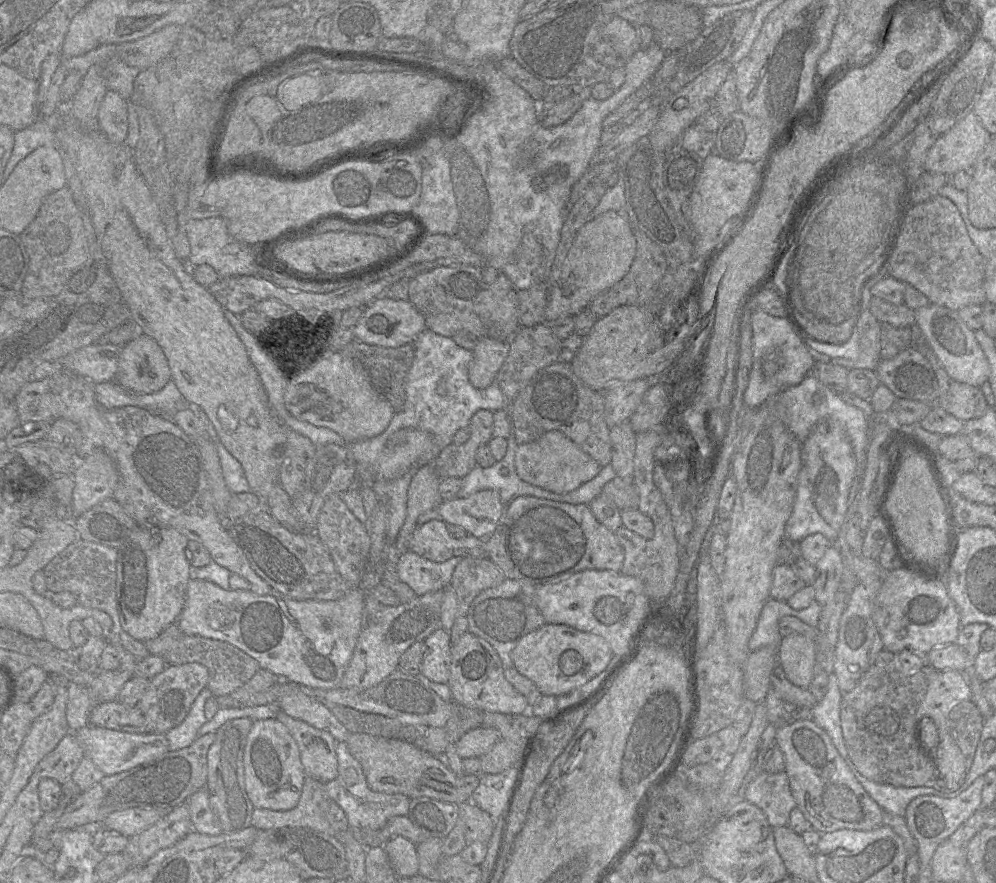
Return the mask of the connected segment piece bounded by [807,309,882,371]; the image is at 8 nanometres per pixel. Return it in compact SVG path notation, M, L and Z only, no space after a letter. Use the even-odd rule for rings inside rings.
M869 309L862 310L860 317L857 319L855 328L859 337L859 357L857 360L849 360L844 358L831 358L822 354L811 347L808 352L811 354L815 362L833 363L852 369L868 369L875 371L881 359L881 323L874 317Z

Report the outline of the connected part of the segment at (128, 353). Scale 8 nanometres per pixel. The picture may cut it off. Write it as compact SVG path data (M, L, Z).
M145 334L121 347L114 381L135 394L153 394L171 380L167 358L158 343Z

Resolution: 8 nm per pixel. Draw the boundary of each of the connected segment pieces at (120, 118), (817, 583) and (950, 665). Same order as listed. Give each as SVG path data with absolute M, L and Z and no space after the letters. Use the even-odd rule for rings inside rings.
M107 90L97 116L100 132L112 143L123 144L128 133L128 114L125 100L112 90Z
M831 544L815 567L816 575L812 586L815 600L823 607L841 587L844 564L838 547Z
M957 643L941 645L926 655L927 663L935 670L956 670L963 672L973 669L975 657Z

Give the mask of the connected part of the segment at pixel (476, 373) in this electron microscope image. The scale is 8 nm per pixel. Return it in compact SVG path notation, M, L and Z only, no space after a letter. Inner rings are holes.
M479 338L468 368L471 384L477 389L485 389L495 382L509 350L509 342Z

